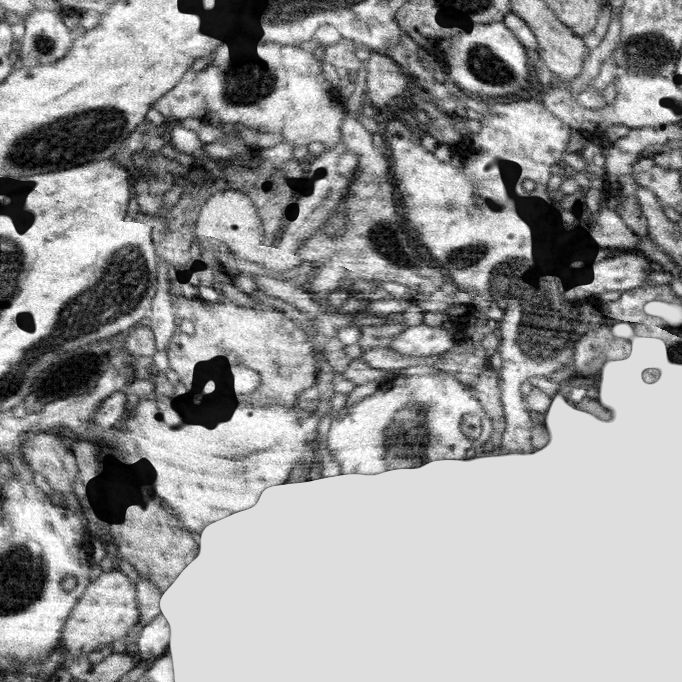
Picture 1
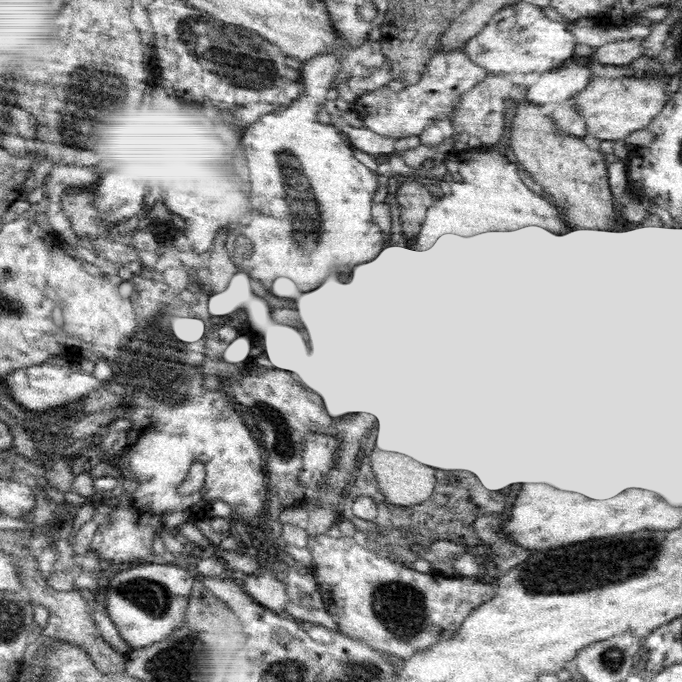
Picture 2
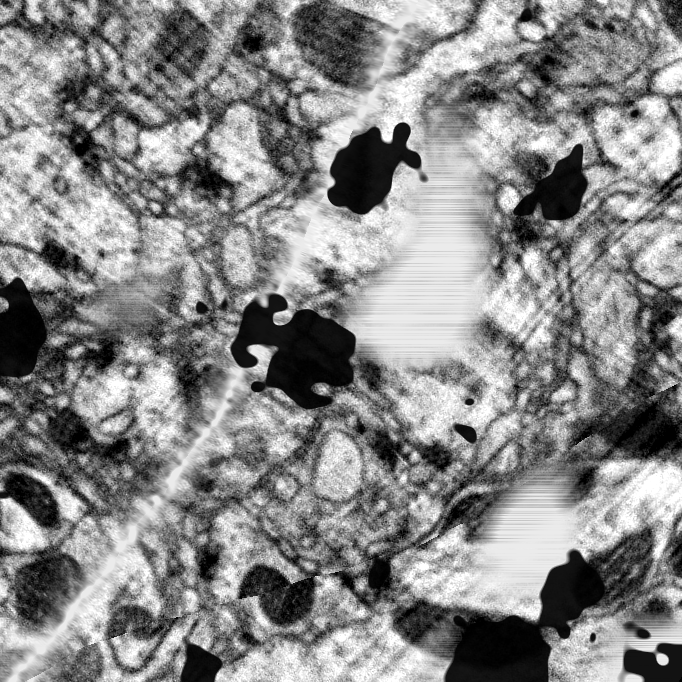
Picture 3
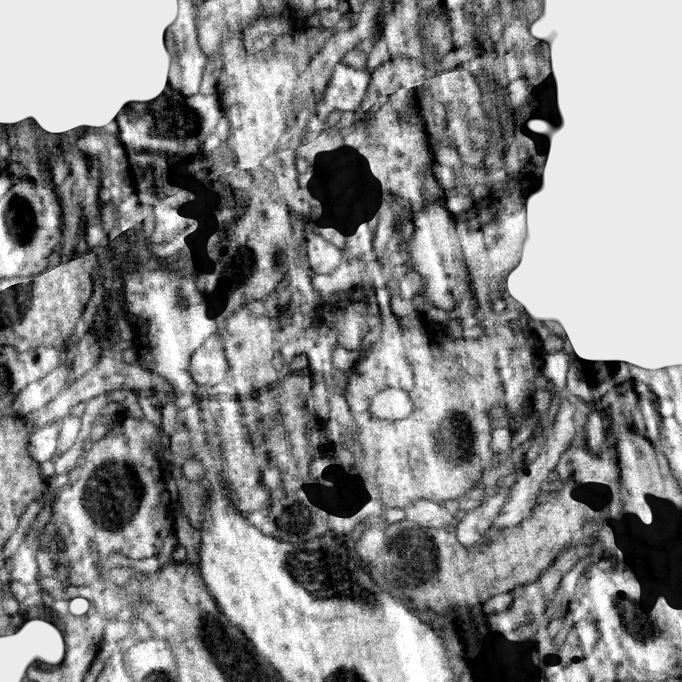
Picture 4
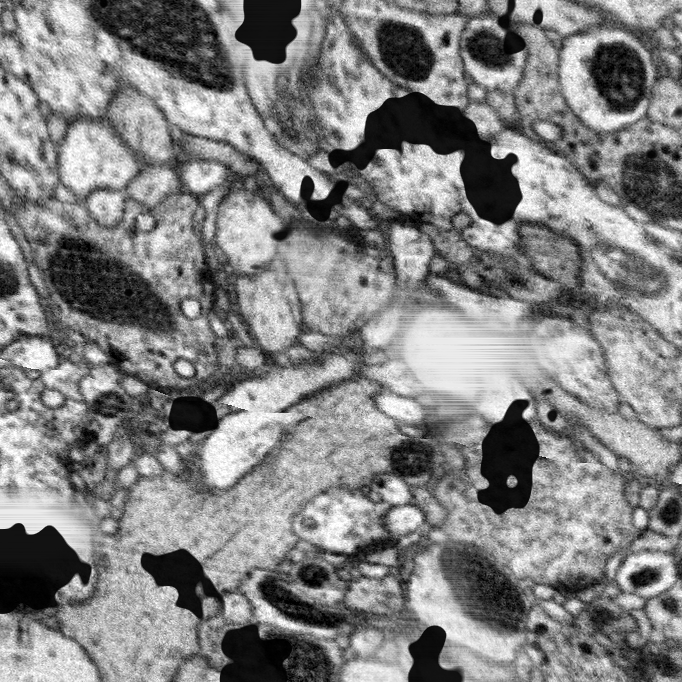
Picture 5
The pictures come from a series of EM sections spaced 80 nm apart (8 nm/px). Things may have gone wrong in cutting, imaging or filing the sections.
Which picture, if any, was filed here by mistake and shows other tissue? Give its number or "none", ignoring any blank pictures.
5

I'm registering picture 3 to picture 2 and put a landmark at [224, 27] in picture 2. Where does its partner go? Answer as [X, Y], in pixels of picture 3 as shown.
[345, 15]

